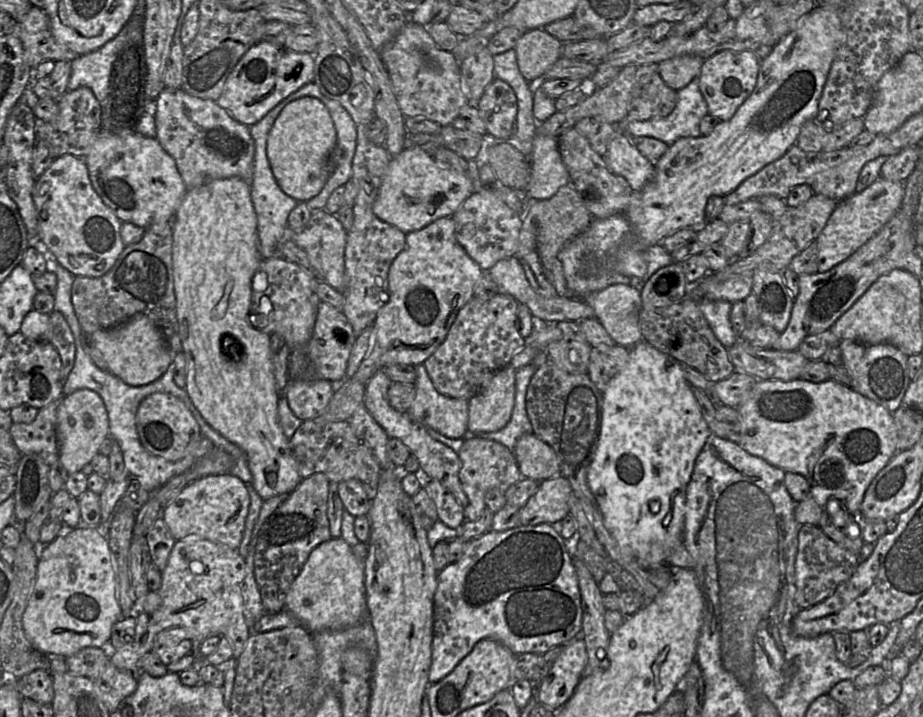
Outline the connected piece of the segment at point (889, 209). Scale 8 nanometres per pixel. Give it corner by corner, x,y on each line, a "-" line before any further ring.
878,178
862,192
840,201
826,225
815,239
818,249
818,271
826,272
846,260
872,238
902,206
903,182

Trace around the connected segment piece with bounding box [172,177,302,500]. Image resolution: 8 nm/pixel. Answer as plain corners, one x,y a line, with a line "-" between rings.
230,177
212,180
204,185
187,189
174,216
175,223
172,229
173,281
174,293
176,297
178,332
182,352
184,353
186,359
185,390
194,406
209,426
226,440
238,446
245,453
248,467
253,477
251,485
263,500
281,494
290,494
296,489
302,481
302,478
298,471
297,462
290,448
290,439
285,436
278,419
278,400
281,393
277,389
272,372
270,351
271,339
269,334
258,330
249,322
252,303
252,278
263,259
259,252
257,218
251,199
250,185
241,178

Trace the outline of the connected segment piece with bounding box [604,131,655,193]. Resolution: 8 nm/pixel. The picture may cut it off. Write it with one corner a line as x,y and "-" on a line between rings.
616,131
609,141
604,158
608,169
623,176
634,193
641,192
654,177
655,166
621,131

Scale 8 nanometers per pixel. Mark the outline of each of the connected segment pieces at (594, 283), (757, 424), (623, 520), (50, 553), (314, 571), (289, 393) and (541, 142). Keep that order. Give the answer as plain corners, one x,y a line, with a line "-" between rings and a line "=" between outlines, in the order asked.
624,214
613,215
605,219
592,219
589,228
566,243
558,254
572,296
588,296
592,292
600,291
617,283
630,285
630,277
618,273
613,268
617,257
622,251
629,248
640,250
647,263
647,272
642,278
643,283
646,283
660,268
674,263
671,255
661,243
651,246
642,244
633,233
=
831,379
820,383
758,380
747,400
736,409
741,421
738,445
784,471
803,475
821,508
834,497
858,517
872,480
897,453
892,413
=
641,340
629,350
629,360
623,370
613,377
602,392
603,409
600,435
597,449
588,470
587,480
602,511
605,525
622,549
632,551
637,557
648,562
665,563
668,555
678,544
683,542
686,489
690,481
695,461
706,443
711,431
701,413
693,394
692,386
687,381
680,362
659,351
645,340
=
63,524
63,533
51,543
40,546
37,578
23,615
26,635
43,653
68,657
85,647
100,648
110,640
111,628
121,618
107,538
93,527
80,524
76,528
70,528
=
332,537
319,544
311,551
301,571
290,585
284,609
293,614
311,634
323,630
338,631
359,624
368,615
364,587
364,561
360,561
354,555
352,547
342,537
=
289,379
284,396
294,415
301,421
318,418
334,395
336,384
324,380
=
536,132
530,163
531,176
526,188
528,197
549,199
560,187
570,184
570,175
559,152
557,138

